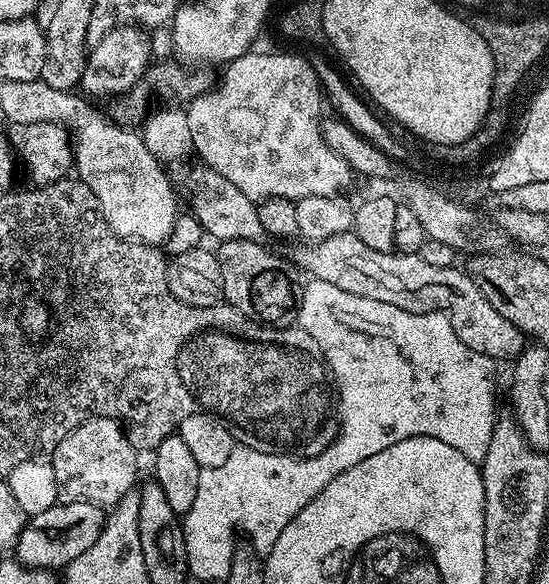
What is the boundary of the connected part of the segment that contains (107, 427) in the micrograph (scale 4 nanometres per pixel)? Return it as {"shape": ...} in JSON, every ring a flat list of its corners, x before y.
{"shape":[[91,418,82,422,57,448,51,451,49,461,53,472,57,476,57,492,59,502,88,502,104,508,114,507,126,494,132,493,135,473,139,470,137,452,133,444,127,439,126,429,116,418]]}

